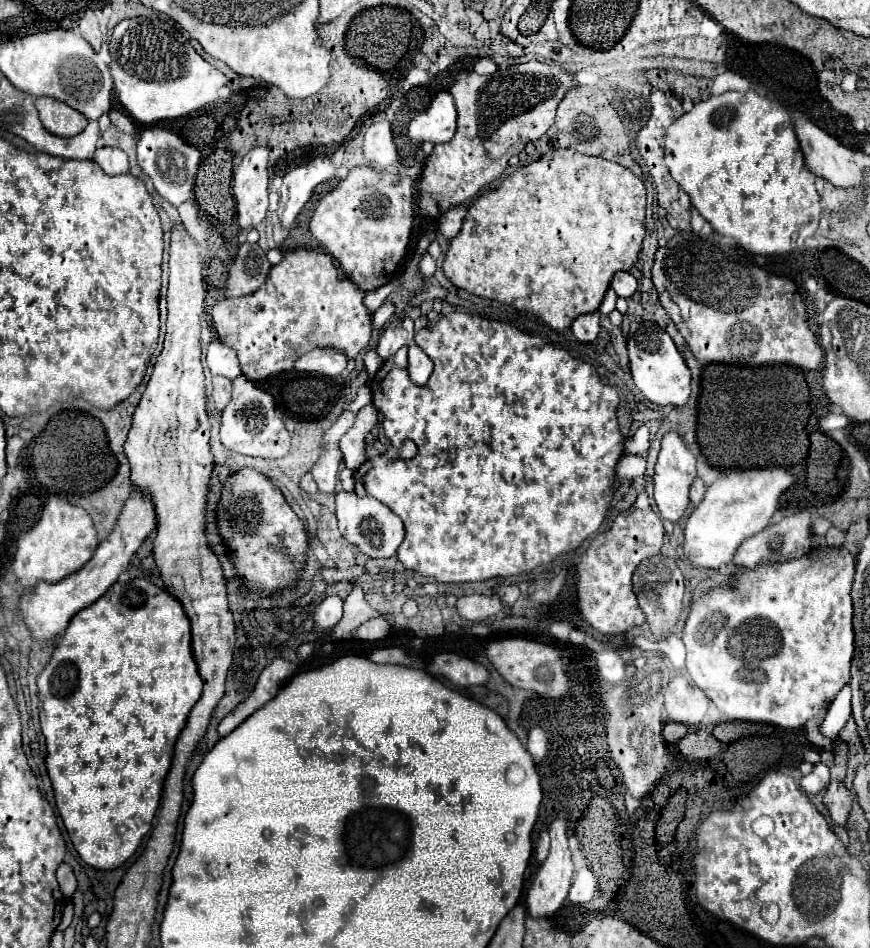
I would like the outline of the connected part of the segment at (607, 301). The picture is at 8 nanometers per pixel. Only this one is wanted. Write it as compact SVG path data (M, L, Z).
M608 289L606 297L604 297L602 305L600 305L600 313L602 313L602 315L608 315L608 313L612 313L612 311L616 309L616 299L618 299L618 295L616 295L612 289Z

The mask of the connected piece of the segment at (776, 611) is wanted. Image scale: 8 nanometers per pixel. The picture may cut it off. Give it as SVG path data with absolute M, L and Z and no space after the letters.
M830 547L826 551L814 549L800 559L792 559L786 563L772 563L772 565L758 565L756 569L736 569L738 581L728 587L714 589L712 593L704 595L698 603L690 605L690 613L684 625L684 645L688 651L686 669L692 681L708 693L708 699L730 719L730 721L760 721L780 725L784 729L802 727L808 719L816 717L820 709L830 703L836 693L842 689L844 683L850 681L850 661L854 653L854 637L852 637L852 577L854 577L854 557L844 547Z

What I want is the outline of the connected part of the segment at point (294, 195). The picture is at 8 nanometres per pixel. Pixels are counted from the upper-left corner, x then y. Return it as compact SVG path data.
M316 157L308 165L296 167L284 175L286 181L282 183L282 189L280 189L282 201L278 209L278 215L284 227L288 227L296 219L304 203L310 199L314 187L334 177L334 173L336 173L336 167L332 165L330 157Z

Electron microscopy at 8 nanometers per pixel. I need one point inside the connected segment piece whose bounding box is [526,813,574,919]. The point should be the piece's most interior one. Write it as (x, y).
(550, 887)

